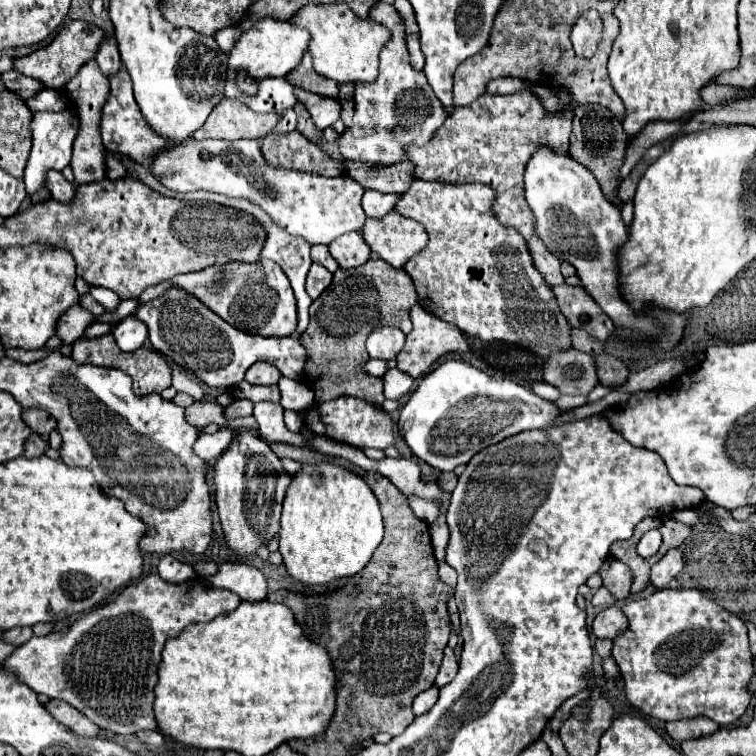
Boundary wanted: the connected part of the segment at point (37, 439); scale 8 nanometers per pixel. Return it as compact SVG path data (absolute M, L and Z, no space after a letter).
M30 435L30 439L26 441L26 451L24 451L24 457L26 459L34 459L34 457L42 457L46 451L48 451L50 443L44 441L40 435Z

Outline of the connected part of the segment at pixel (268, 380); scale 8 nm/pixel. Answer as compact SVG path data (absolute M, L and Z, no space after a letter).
M254 363L248 371L246 371L246 381L252 385L276 385L280 379L280 371L270 365L270 363Z

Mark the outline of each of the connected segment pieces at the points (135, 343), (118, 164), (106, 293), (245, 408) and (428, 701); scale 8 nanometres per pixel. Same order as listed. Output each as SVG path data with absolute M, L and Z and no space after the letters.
M124 317L120 323L116 323L116 327L112 329L112 335L114 335L118 347L126 353L140 349L144 345L144 341L148 339L146 325L142 321L138 321L136 317Z
M106 153L104 155L104 163L106 163L106 177L108 179L120 179L120 177L124 177L126 175L126 167L122 165L122 161L118 161L116 157L114 157L114 153Z
M90 287L90 295L106 309L106 313L114 312L121 302L116 293L104 287Z
M236 399L232 405L228 405L224 409L224 417L228 421L238 419L238 417L248 417L248 415L252 415L252 407L254 407L252 401L248 401L248 399Z
M432 685L430 689L426 689L424 693L420 693L420 695L414 699L414 703L412 703L412 711L414 711L414 715L422 715L422 713L430 711L430 709L434 707L436 699L438 699L438 687Z

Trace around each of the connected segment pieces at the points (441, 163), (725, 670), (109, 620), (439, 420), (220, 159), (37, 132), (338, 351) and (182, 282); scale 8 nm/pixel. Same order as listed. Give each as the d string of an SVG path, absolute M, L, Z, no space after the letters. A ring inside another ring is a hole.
M526 89L514 95L484 93L466 107L454 107L452 115L424 147L408 147L408 159L416 165L418 179L442 179L448 183L480 181L492 185L498 193L494 203L496 217L500 223L522 233L536 269L550 285L564 283L564 277L560 275L560 259L542 243L542 239L538 239L538 235L534 235L534 215L530 215L530 207L526 207L522 179L526 163L538 151L538 147L550 147L552 151L568 153L572 117L574 113L570 107L558 113L546 111L542 99Z
M658 589L646 599L626 601L622 605L630 627L614 639L612 657L626 681L626 697L646 715L662 721L680 721L708 717L720 727L730 727L738 721L752 699L748 689L754 675L754 655L750 653L748 629L740 617L716 605L698 589Z
M148 575L142 581L132 583L122 593L114 597L104 607L84 613L72 627L52 631L46 637L32 637L28 643L20 645L8 659L4 659L4 671L14 675L20 683L28 685L36 693L62 699L90 717L100 729L108 729L120 735L134 735L138 731L158 731L158 721L154 719L154 687L158 681L158 667L162 663L160 653L170 637L178 637L186 627L196 623L208 623L220 613L234 611L240 605L238 595L226 589L210 589L202 579L194 579L180 585L170 585L160 579L160 575Z
M448 359L420 381L418 389L400 411L398 429L412 453L424 463L438 471L456 471L478 451L520 431L544 429L556 415L558 411L554 403L540 399L522 385L510 379L494 379L460 359ZM458 405L464 407L464 415L472 419L472 425L460 423L462 429L458 429L452 423L448 415Z
M236 139L236 141L186 141L178 147L162 149L150 169L154 177L172 191L212 191L226 197L246 199L266 211L278 227L290 235L306 239L310 245L330 245L344 233L360 231L366 213L362 209L364 187L350 175L326 177L310 171L286 171L286 167L270 167L262 159L258 141Z
M36 111L34 119L30 123L32 129L32 153L28 159L28 165L24 169L24 183L26 183L26 193L32 197L46 185L46 175L48 171L62 171L64 167L70 165L72 157L72 141L78 133L80 121L74 111L64 111L64 113L48 113L48 111Z
M372 257L356 269L338 269L330 287L312 301L308 329L300 335L300 341L308 351L302 381L314 391L314 401L332 401L350 395L382 407L382 379L364 371L364 365L370 359L364 343L368 335L382 325L398 327L408 333L412 329L410 309L414 303L418 303L418 295L410 275L390 267L380 257Z
M258 259L252 265L230 261L226 265L212 265L196 273L176 275L166 283L148 287L140 295L140 301L148 303L156 297L162 297L170 287L182 287L184 291L190 291L190 295L202 299L202 303L206 303L210 311L214 311L218 317L222 317L232 327L238 327L240 331L258 333L264 337L288 337L296 331L296 299L290 291L290 281L282 273L282 269L268 259Z

